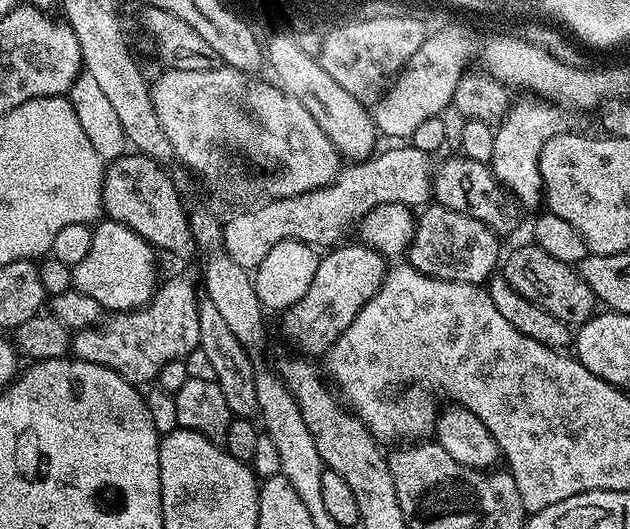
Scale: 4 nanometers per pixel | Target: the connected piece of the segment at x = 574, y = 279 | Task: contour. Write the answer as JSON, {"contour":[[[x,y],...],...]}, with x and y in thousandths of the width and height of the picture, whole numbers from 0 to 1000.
{"contour":[[[835,457],[824,463],[810,484],[806,478],[798,491],[798,520],[817,556],[827,556],[837,563],[837,571],[849,571],[849,578],[868,586],[868,594],[881,594],[881,601],[895,612],[930,612],[949,588],[951,571],[944,556],[938,556],[938,541],[925,533],[914,505],[900,495],[887,495],[887,488],[875,488],[868,473],[849,459]]]}

